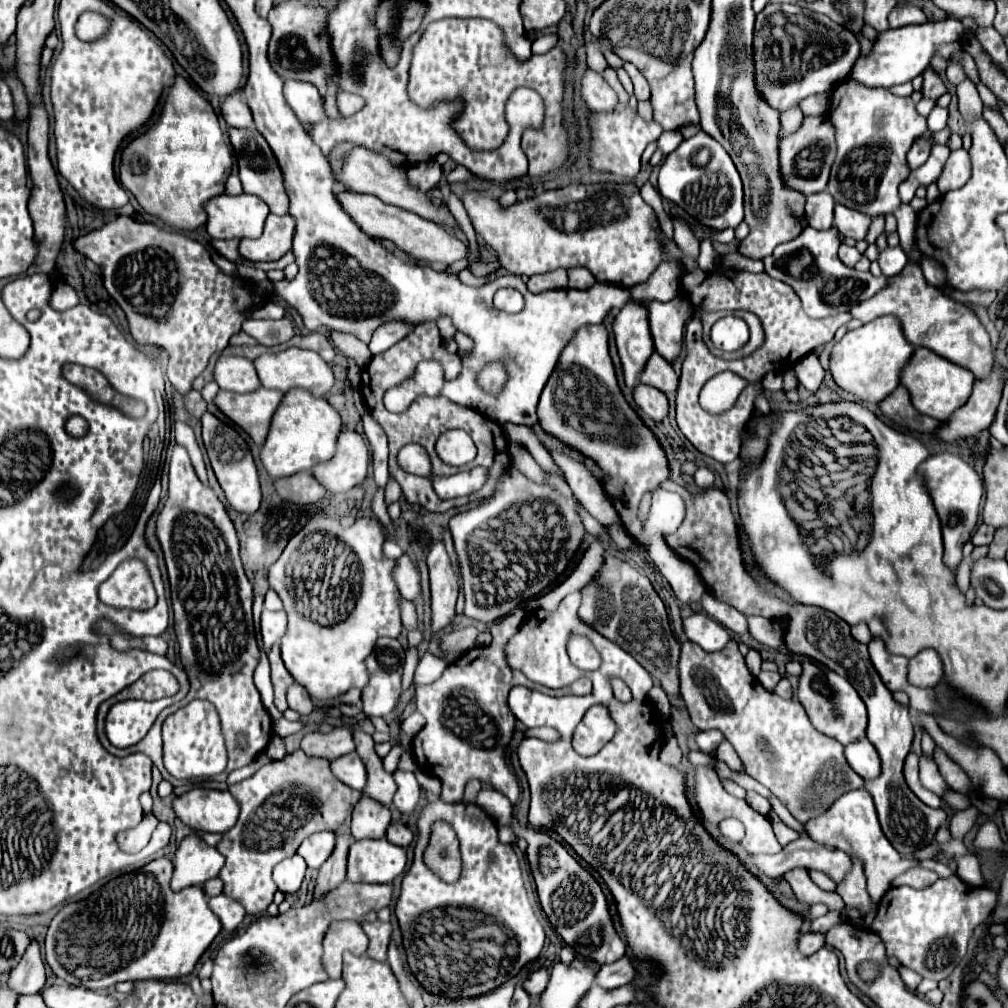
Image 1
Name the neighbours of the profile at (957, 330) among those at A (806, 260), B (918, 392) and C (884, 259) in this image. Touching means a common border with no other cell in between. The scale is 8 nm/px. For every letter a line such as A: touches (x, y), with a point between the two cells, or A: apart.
A: touches (871, 296)
B: touches (947, 359)
C: touches (900, 271)

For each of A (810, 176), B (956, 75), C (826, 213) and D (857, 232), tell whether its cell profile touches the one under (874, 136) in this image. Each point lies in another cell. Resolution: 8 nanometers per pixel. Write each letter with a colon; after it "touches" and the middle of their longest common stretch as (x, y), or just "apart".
A: touches (834, 150)
B: apart
C: touches (831, 196)
D: touches (854, 209)

